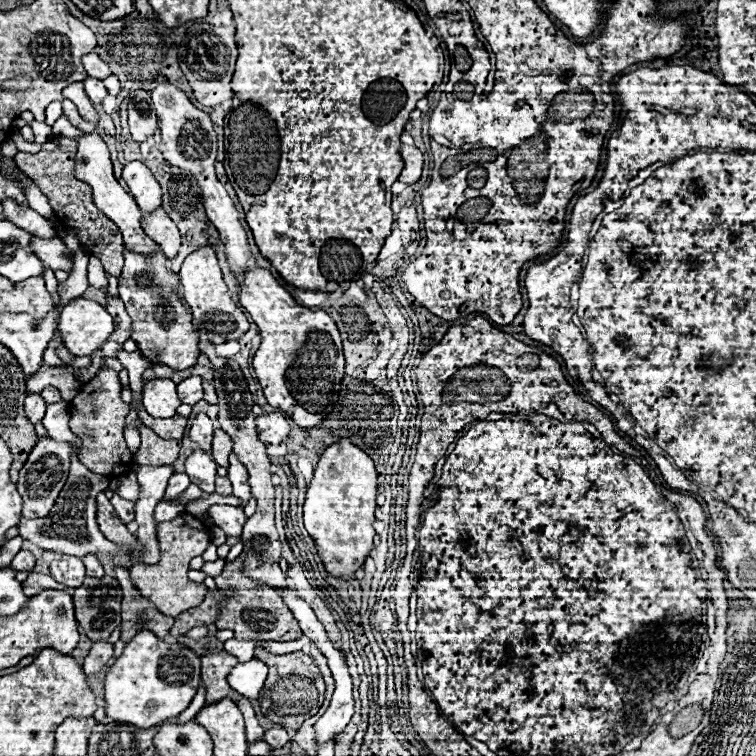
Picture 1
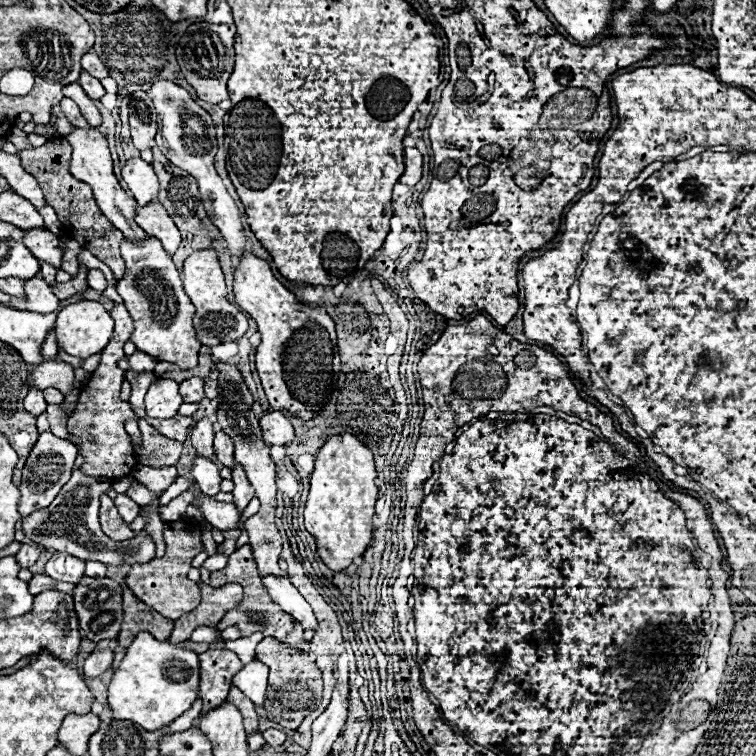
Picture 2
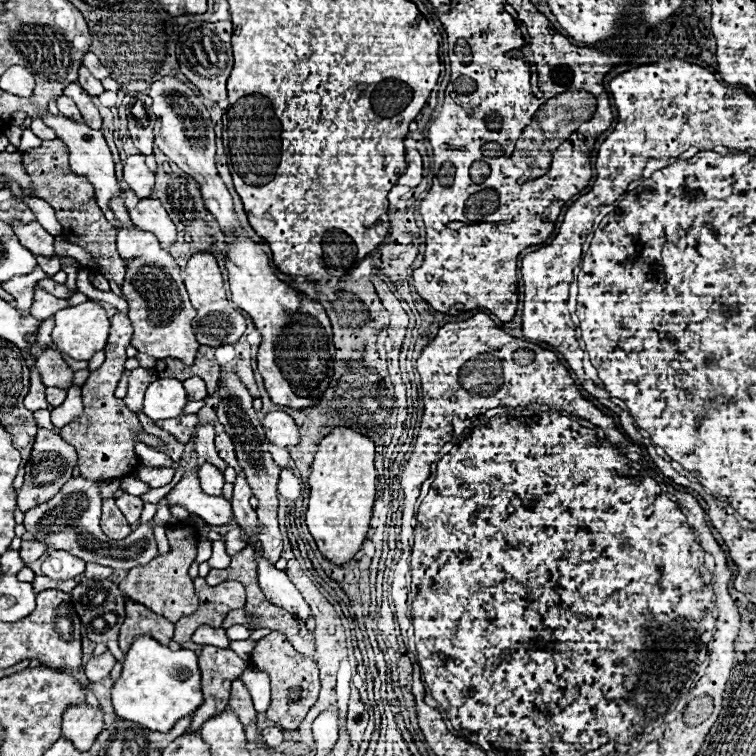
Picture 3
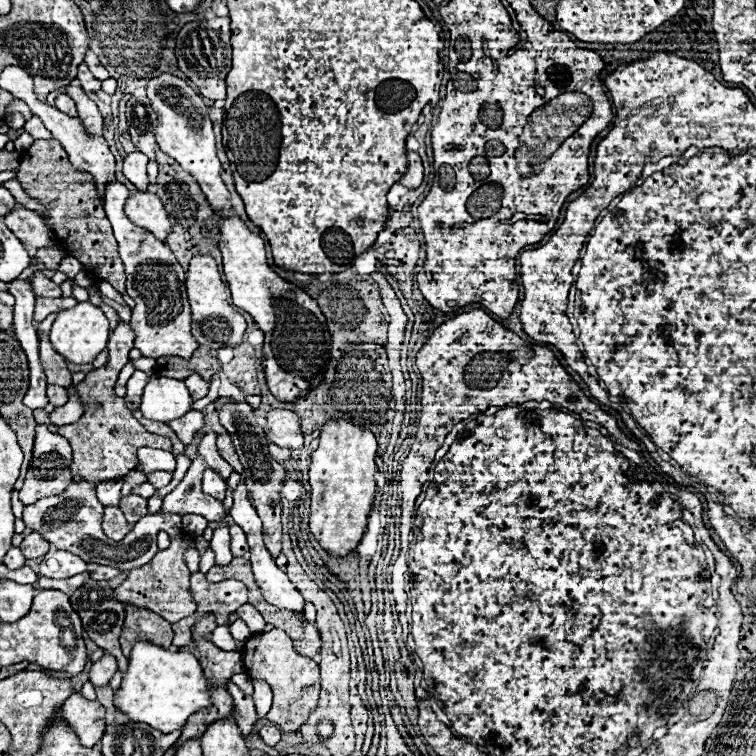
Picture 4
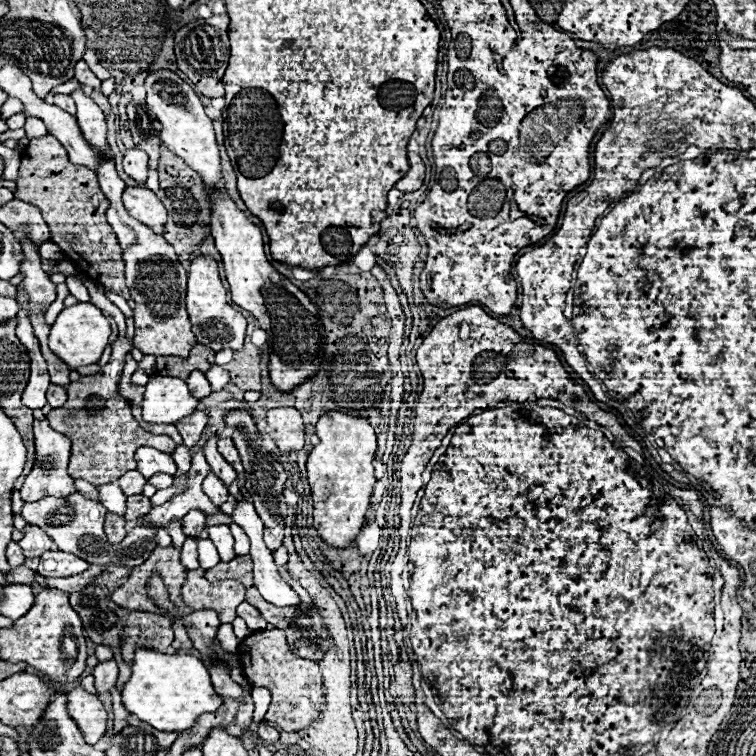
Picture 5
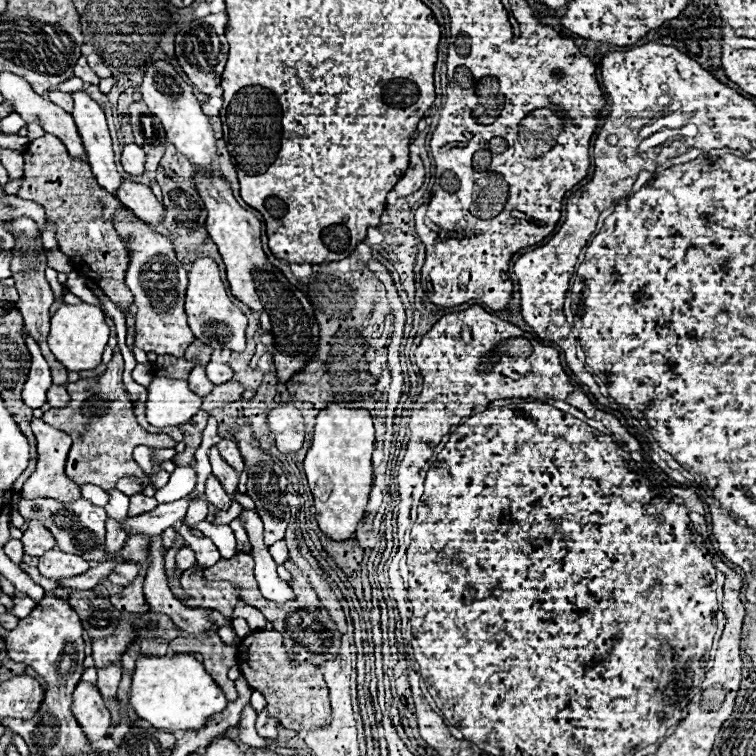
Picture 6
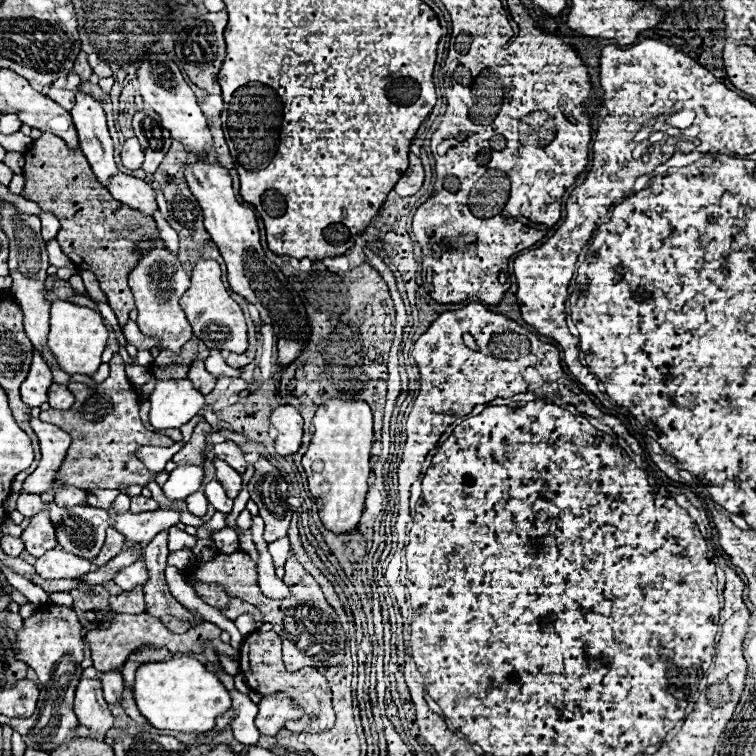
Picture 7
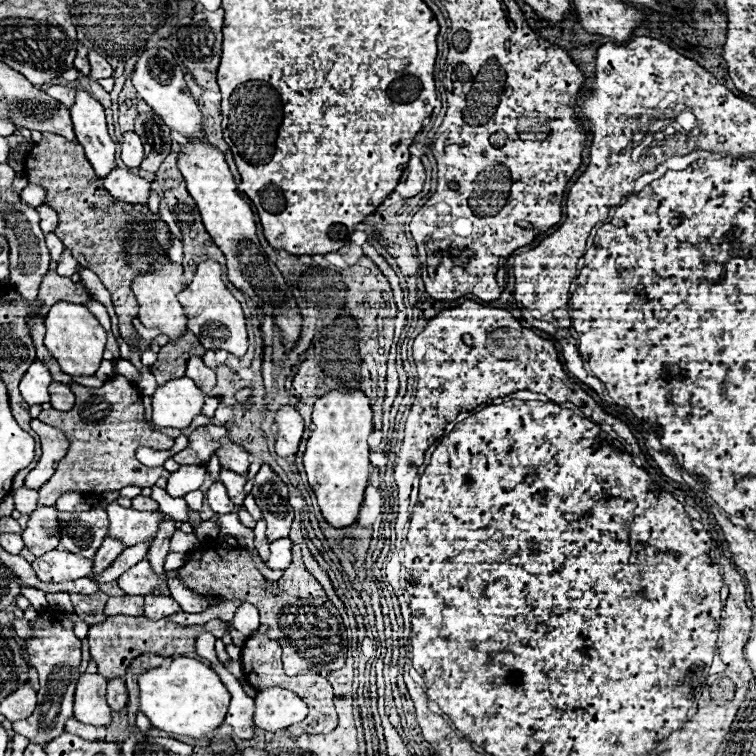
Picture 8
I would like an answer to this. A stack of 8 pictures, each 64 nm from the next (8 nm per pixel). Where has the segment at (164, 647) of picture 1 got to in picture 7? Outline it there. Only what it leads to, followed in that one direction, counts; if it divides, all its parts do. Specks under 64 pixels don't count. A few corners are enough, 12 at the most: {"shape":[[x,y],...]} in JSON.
{"shape":[[190,656],[142,664],[134,700],[158,730],[208,732],[230,708]]}

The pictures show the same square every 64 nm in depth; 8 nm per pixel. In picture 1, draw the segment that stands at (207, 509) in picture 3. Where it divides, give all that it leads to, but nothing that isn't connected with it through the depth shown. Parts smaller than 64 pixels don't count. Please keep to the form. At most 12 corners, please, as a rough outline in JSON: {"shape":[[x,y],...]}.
{"shape":[[212,504],[208,516],[226,536],[240,536],[242,506]]}

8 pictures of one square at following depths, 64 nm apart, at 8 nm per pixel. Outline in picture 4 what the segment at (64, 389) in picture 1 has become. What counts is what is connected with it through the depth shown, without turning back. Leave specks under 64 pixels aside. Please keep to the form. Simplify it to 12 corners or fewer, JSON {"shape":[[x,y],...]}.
{"shape":[[40,334],[40,360],[48,384],[70,388],[66,360]]}

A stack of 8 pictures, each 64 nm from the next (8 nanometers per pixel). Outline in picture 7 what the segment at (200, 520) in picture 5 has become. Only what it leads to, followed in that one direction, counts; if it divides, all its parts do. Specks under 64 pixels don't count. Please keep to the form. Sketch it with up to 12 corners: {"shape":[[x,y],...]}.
{"shape":[[194,492],[186,498],[188,510],[194,516],[204,516],[208,500],[204,492]]}

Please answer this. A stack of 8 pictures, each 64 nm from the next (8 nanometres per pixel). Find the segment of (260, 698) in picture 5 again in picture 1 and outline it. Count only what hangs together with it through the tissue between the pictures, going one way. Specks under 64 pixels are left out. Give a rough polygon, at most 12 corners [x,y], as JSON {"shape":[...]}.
{"shape":[[260,660],[236,666],[228,684],[244,698],[256,700],[268,666]]}

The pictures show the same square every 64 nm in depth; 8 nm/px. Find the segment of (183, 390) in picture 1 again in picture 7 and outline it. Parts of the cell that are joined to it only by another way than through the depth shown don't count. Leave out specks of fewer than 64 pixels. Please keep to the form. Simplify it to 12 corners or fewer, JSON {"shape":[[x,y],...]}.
{"shape":[[202,360],[190,364],[188,378],[202,394],[212,392],[216,378]]}

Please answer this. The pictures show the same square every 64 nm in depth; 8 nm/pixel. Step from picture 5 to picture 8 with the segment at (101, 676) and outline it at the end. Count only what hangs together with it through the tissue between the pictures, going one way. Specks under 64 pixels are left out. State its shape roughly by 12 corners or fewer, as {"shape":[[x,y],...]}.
{"shape":[[122,678],[108,680],[108,704],[124,710],[128,690]]}

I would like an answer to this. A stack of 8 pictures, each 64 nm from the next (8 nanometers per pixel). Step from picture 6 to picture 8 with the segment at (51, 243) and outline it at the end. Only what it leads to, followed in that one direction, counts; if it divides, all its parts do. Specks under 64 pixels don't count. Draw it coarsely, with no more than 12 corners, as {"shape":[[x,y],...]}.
{"shape":[[43,204],[36,208],[44,232],[54,232],[57,213]]}

